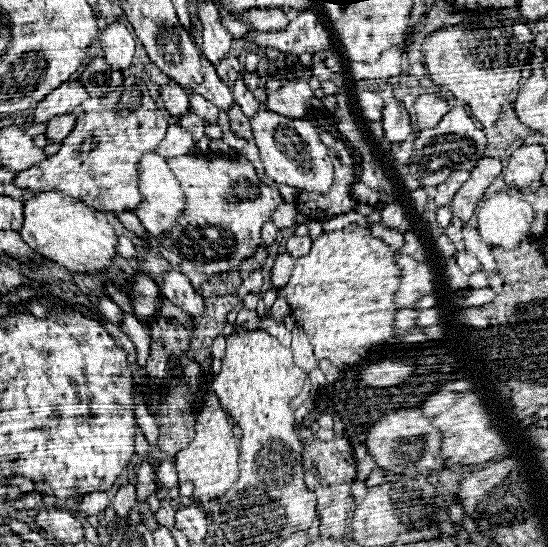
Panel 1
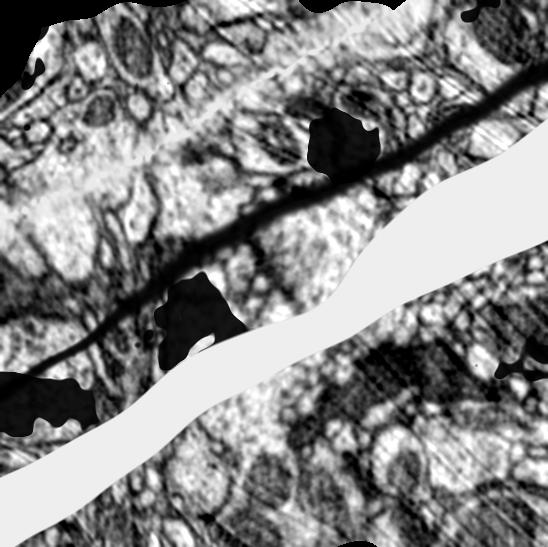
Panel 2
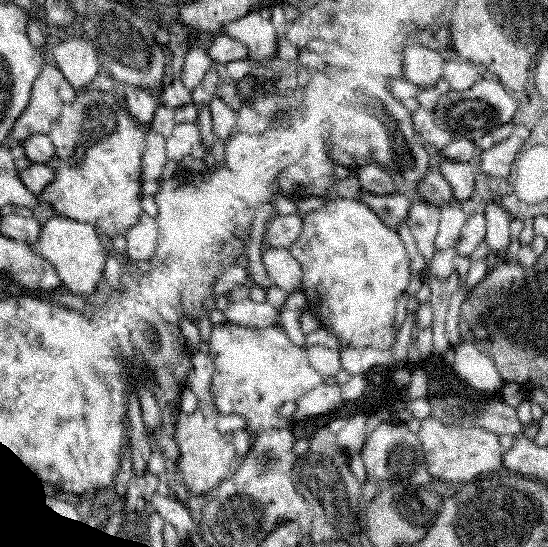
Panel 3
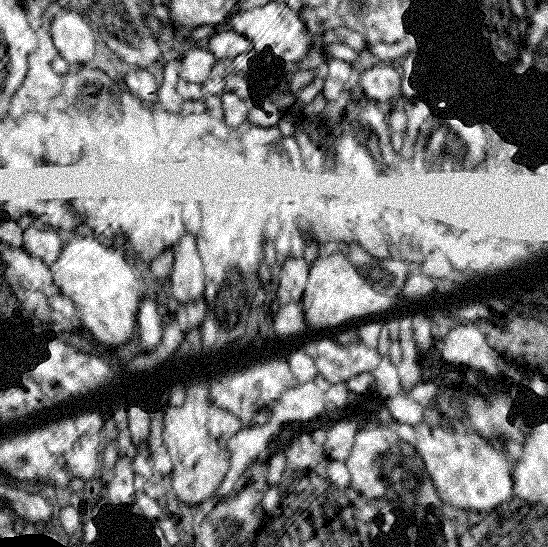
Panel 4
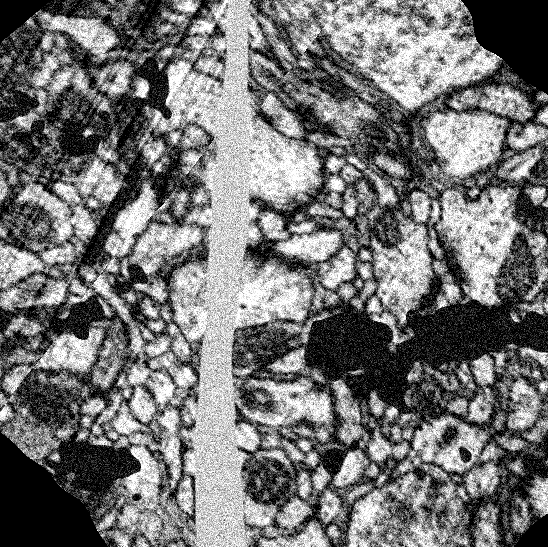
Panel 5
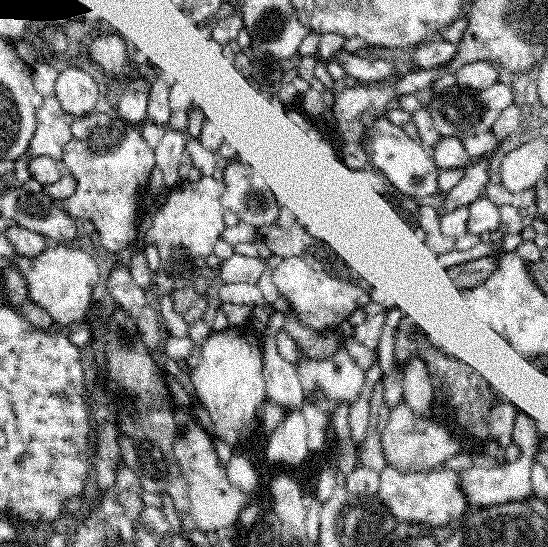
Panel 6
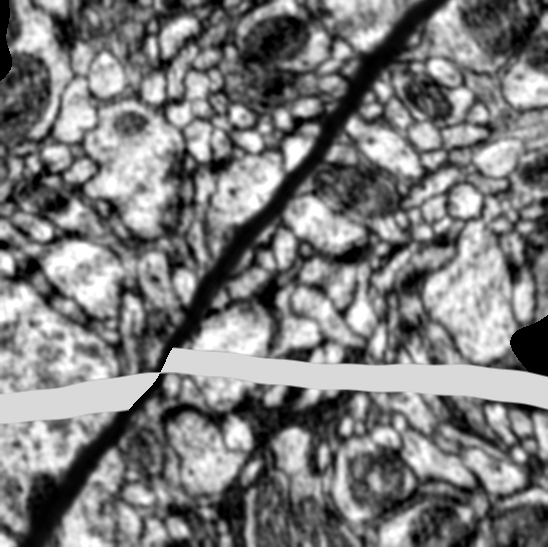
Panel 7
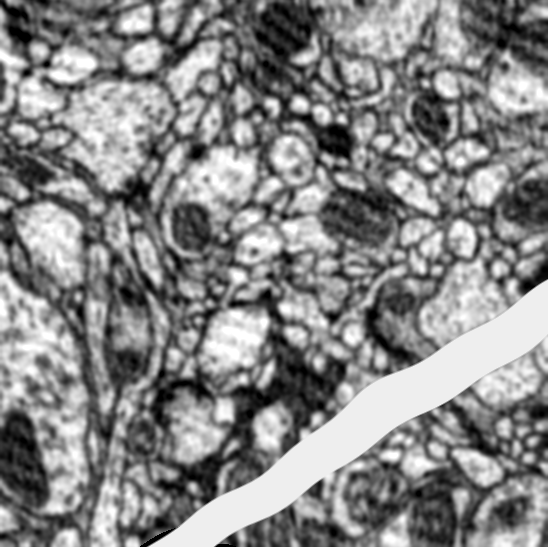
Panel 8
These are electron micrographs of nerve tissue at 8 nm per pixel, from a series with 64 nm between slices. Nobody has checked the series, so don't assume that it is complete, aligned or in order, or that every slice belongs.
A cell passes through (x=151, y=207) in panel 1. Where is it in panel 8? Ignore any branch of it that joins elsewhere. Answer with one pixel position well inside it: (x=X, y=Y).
(x=152, y=265)

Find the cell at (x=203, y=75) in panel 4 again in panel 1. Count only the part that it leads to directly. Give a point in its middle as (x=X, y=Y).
(x=217, y=43)

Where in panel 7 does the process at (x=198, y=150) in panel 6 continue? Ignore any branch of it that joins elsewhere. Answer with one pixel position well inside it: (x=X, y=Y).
(x=251, y=141)

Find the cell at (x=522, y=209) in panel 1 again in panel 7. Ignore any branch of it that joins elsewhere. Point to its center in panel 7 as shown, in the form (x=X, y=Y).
(x=495, y=161)

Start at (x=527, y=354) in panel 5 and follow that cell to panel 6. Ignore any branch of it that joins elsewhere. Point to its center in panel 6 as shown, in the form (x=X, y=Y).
(x=109, y=52)

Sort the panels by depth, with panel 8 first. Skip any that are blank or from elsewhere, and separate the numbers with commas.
8, 7, 6, 5, 4, 3, 2, 1

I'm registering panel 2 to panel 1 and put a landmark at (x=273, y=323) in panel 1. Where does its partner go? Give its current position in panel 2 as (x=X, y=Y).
(x=227, y=282)

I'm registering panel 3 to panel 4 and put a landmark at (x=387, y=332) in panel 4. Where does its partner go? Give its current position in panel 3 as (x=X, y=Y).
(x=408, y=339)

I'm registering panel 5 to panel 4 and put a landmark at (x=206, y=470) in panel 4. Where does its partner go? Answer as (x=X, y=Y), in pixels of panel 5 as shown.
(x=174, y=101)

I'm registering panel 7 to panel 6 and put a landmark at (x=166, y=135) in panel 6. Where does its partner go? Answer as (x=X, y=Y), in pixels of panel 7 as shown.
(x=191, y=119)

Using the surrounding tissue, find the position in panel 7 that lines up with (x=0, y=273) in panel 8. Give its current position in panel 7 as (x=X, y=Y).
(x=27, y=303)

